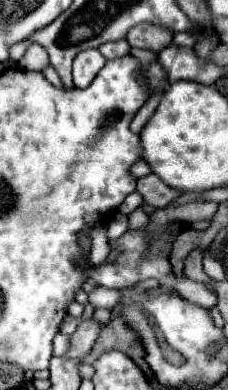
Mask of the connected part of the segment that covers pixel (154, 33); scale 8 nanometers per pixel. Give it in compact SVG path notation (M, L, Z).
M139 24L133 26L127 32L127 42L133 48L143 48L143 50L151 50L151 52L161 52L165 46L171 44L171 38L175 36L173 30L167 30L163 26L155 26L155 24Z

